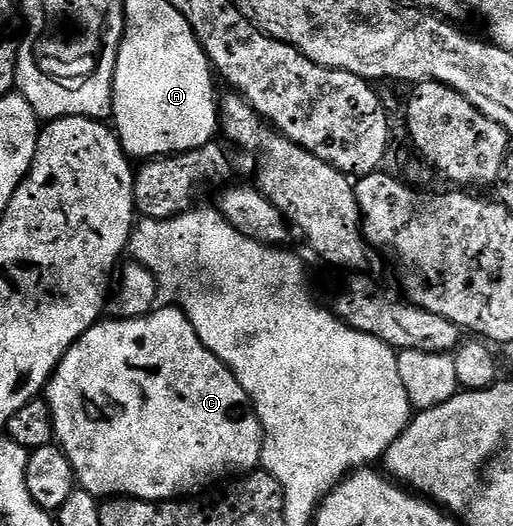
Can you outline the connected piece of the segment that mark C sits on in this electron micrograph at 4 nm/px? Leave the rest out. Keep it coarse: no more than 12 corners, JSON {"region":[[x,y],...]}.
{"region":[[187,313],[102,319],[47,386],[98,499],[262,464],[257,410]]}

